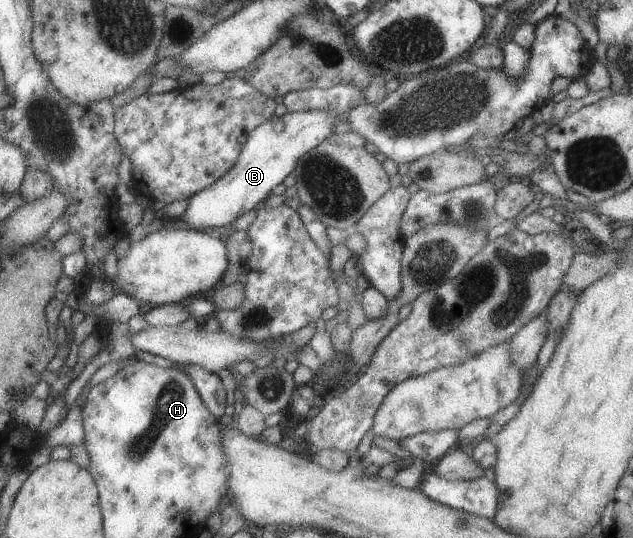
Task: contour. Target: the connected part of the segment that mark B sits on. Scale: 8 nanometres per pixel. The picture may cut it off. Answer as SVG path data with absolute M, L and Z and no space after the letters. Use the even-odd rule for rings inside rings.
M315 109L286 112L282 117L274 116L269 121L263 121L249 133L231 169L227 169L225 175L203 191L189 197L187 208L177 221L183 221L191 230L199 232L207 228L228 227L244 212L257 209L268 199L271 190L292 174L297 161L307 151L311 151L321 141L326 140L327 135L334 133L333 125L341 119L344 116L340 118L333 111ZM279 125L281 129L277 131Z

